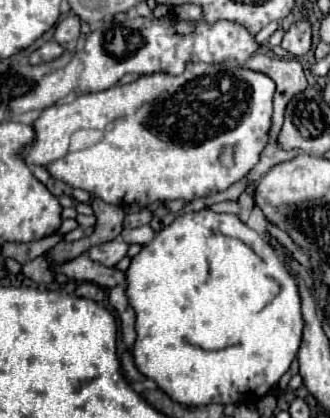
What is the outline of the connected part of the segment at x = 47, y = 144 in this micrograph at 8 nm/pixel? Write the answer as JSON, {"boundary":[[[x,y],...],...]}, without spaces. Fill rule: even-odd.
{"boundary":[[[227,62],[227,64],[187,64],[185,72],[179,76],[167,76],[167,74],[151,74],[151,76],[141,76],[139,80],[125,84],[125,86],[113,86],[109,90],[103,92],[89,92],[89,94],[79,94],[63,104],[55,104],[45,108],[39,118],[33,122],[33,130],[35,130],[35,138],[29,144],[29,150],[23,148],[23,160],[31,166],[43,166],[47,168],[47,172],[55,178],[61,180],[65,184],[69,184],[71,188],[81,188],[87,190],[89,194],[115,204],[115,206],[125,206],[125,204],[153,204],[157,200],[167,202],[167,200],[185,200],[191,202],[195,198],[203,198],[215,192],[223,192],[229,186],[233,186],[235,182],[239,182],[245,174],[249,174],[249,170],[259,162],[259,154],[267,144],[267,132],[271,128],[271,114],[273,114],[273,94],[275,94],[275,82],[261,74],[261,72],[253,72],[253,70],[245,70],[235,62]],[[83,128],[97,128],[103,130],[103,140],[85,148],[85,150],[77,150],[77,152],[69,152],[69,138],[73,132],[83,130]]]}

